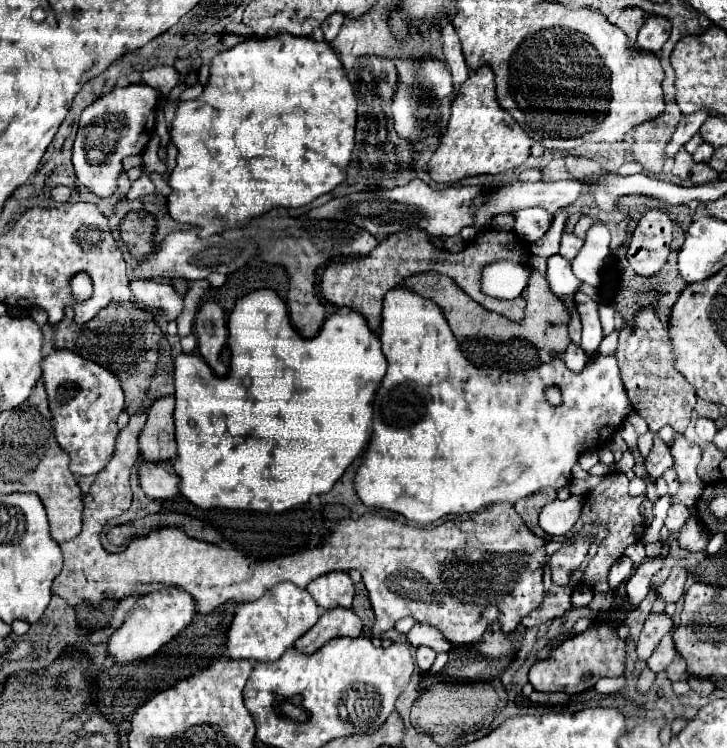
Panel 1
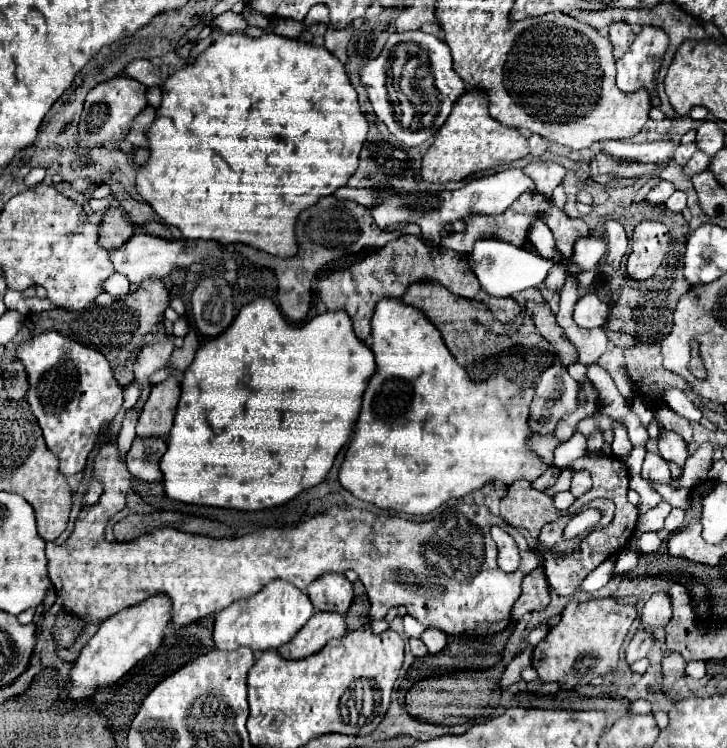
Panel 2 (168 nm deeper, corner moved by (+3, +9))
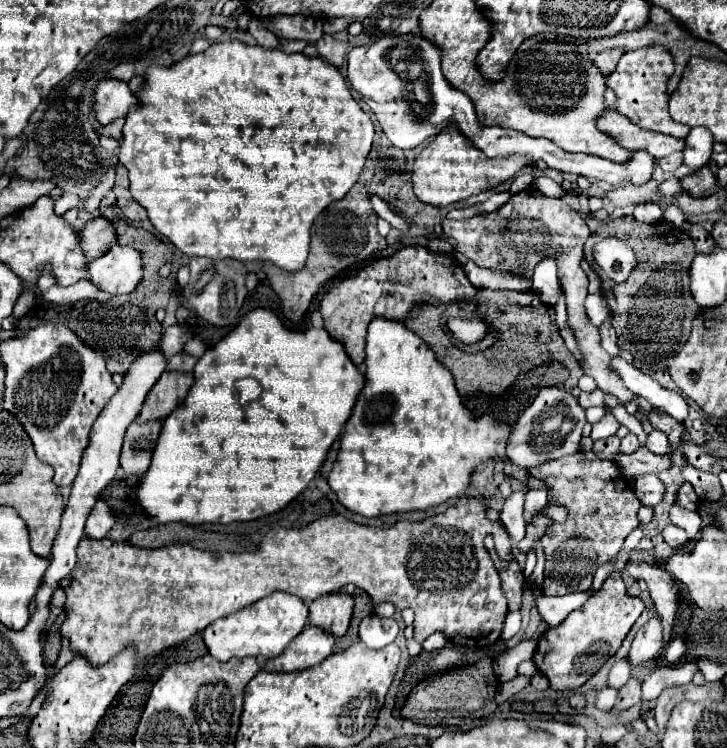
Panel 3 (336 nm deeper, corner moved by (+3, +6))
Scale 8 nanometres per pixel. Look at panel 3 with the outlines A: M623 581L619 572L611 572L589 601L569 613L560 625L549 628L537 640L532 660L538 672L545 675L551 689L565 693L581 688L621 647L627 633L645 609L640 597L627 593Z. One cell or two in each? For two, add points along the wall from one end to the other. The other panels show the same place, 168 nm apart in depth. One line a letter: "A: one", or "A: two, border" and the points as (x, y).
A: one

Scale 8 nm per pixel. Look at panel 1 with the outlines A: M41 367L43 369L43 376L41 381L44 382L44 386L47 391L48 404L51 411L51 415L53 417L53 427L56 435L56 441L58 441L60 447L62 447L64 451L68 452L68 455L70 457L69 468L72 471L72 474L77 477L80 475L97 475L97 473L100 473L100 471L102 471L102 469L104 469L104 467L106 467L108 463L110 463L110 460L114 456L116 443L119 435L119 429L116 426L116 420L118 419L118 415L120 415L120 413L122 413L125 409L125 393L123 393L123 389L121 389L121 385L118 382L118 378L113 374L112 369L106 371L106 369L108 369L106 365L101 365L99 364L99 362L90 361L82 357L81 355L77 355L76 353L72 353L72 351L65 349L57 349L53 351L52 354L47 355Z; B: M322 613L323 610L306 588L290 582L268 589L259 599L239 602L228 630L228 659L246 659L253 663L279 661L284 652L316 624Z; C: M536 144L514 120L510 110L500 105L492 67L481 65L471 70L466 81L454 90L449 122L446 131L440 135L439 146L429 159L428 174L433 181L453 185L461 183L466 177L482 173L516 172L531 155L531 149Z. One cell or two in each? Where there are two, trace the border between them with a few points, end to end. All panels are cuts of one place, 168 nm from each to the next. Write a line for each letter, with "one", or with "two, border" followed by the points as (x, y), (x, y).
A: one
B: one
C: one

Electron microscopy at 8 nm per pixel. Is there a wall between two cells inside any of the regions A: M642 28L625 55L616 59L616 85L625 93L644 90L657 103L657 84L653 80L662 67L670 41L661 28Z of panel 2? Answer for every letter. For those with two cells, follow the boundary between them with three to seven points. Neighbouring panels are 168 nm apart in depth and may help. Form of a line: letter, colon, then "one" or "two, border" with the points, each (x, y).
A: one

